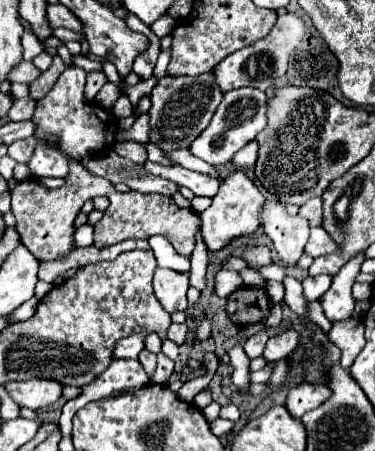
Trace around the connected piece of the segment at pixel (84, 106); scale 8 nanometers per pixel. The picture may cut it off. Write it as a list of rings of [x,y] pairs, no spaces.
[[[68,67],[58,77],[54,87],[46,93],[46,97],[36,103],[32,123],[36,127],[34,137],[38,139],[38,143],[30,161],[26,163],[34,177],[66,177],[72,159],[84,161],[88,155],[108,151],[114,145],[114,117],[106,109],[94,105],[92,101],[86,101],[84,87],[86,71],[78,67]]]

